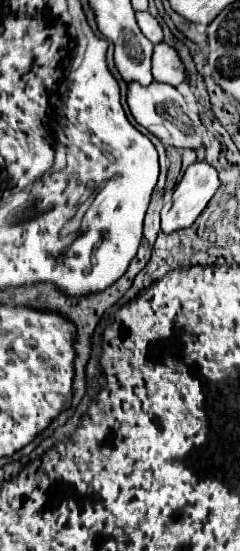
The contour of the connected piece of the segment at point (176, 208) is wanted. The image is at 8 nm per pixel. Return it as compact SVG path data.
M191 164L177 184L171 204L165 204L161 210L161 230L171 234L175 230L189 228L213 198L219 184L217 170L211 164Z

